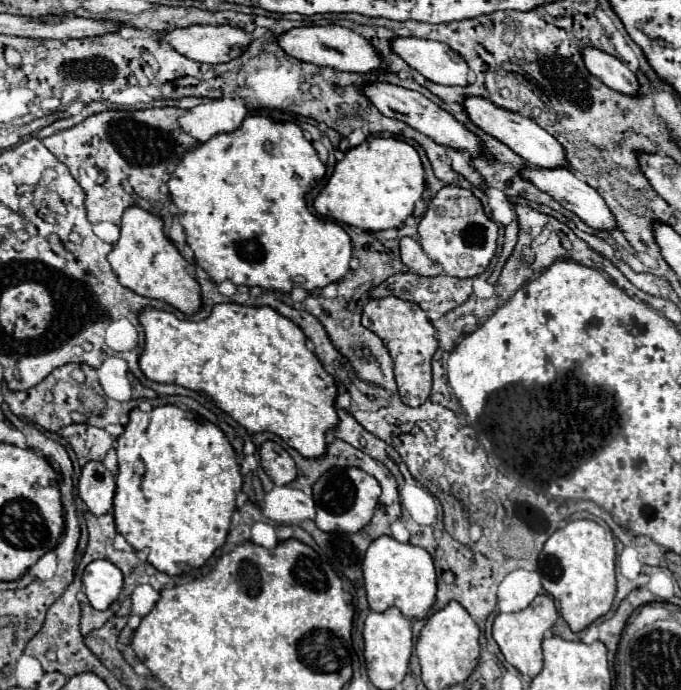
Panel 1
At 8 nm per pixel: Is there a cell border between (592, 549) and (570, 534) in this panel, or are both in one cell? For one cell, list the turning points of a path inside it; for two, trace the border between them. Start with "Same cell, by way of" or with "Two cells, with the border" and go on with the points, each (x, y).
Same cell, by way of (581, 542)

